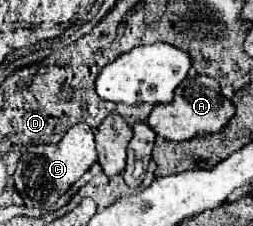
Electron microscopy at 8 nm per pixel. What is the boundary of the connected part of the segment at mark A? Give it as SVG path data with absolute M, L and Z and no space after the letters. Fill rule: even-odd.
M191 74L177 86L175 100L171 104L157 104L153 108L147 124L155 130L157 136L163 136L165 140L171 142L183 142L201 134L221 132L227 126L227 122L233 118L233 114L235 106L231 100L227 100L221 94L217 80L201 74Z

